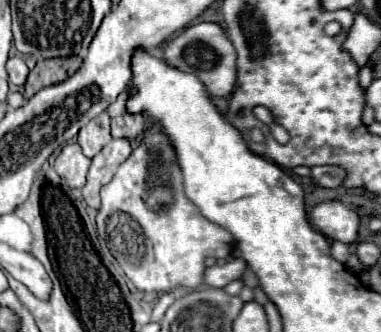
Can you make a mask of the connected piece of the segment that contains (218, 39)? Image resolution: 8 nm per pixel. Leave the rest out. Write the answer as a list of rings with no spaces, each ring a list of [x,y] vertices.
[[[198,22],[184,28],[174,40],[164,44],[164,60],[182,72],[196,74],[210,96],[228,96],[236,84],[236,48],[218,22]]]

